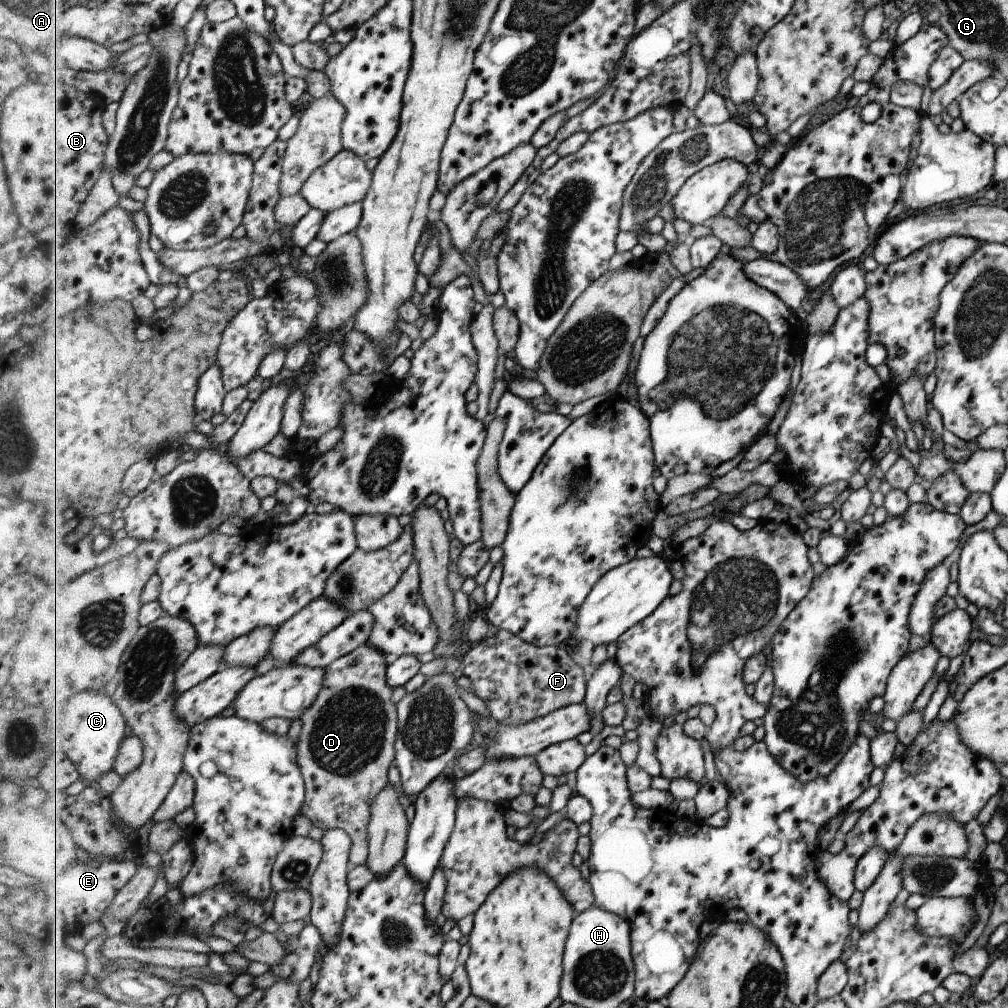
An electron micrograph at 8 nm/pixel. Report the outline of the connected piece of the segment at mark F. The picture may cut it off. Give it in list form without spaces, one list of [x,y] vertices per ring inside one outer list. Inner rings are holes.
[[[494,630],[486,640],[473,645],[463,657],[462,664],[462,675],[473,683],[469,692],[481,698],[495,724],[523,725],[532,722],[554,711],[583,703],[588,692],[586,673],[567,648],[559,645],[539,647],[507,630]]]

